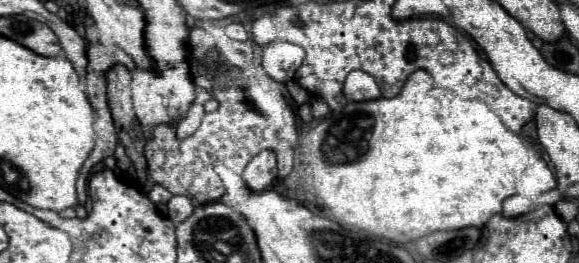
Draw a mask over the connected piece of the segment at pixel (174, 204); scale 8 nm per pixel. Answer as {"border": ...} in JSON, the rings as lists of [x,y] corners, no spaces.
{"border":[[[173,195],[169,199],[169,203],[167,203],[167,209],[169,209],[169,219],[173,223],[179,223],[185,217],[189,217],[195,207],[193,207],[193,203],[191,203],[189,197],[185,197],[185,195]]]}

